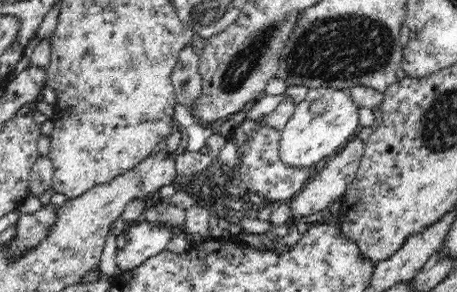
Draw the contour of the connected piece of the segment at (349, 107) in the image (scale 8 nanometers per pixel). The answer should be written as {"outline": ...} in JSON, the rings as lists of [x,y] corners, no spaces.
{"outline":[[[326,87],[309,89],[307,96],[296,106],[294,115],[282,130],[279,142],[280,161],[286,167],[309,168],[316,167],[321,160],[336,156],[361,129],[359,109],[352,102],[348,91]]]}

